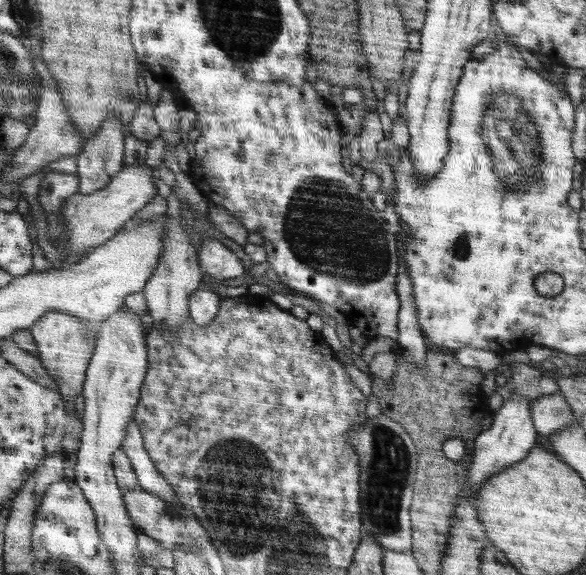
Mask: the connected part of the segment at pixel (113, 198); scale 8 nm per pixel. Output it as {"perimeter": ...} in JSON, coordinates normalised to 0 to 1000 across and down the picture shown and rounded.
{"perimeter":[[[242,280],[237,287],[218,289],[212,285],[210,294],[201,301],[201,306],[172,332],[160,337],[128,337],[118,350],[113,350],[111,370],[108,372],[108,381],[113,388],[113,397],[118,400],[121,442],[145,442],[148,447],[154,440],[160,438],[169,428],[181,424],[188,419],[200,403],[206,398],[206,393],[218,386],[222,377],[235,369],[235,363],[246,362],[254,355],[254,348],[270,336],[270,327],[261,318],[263,301],[266,292],[259,289],[251,289],[247,280]]]}

